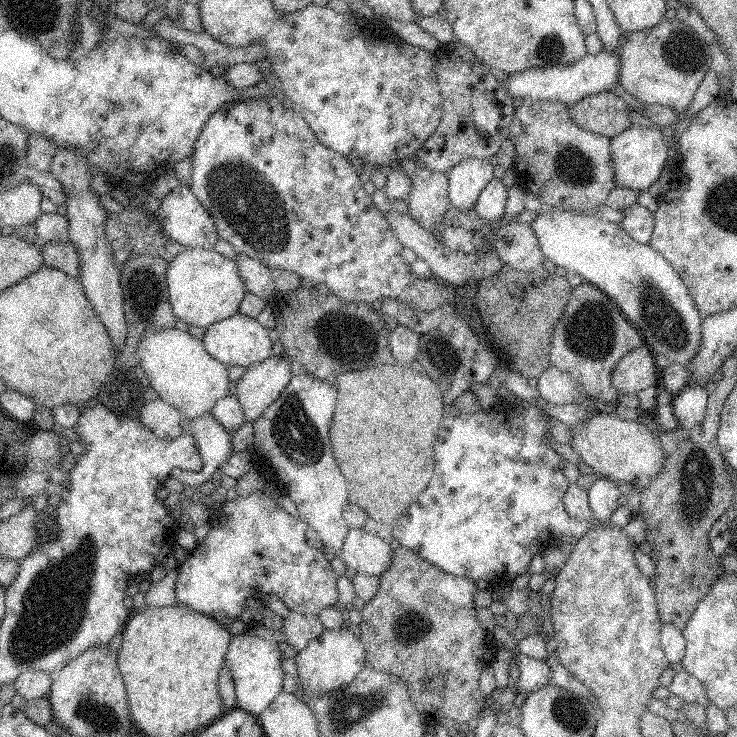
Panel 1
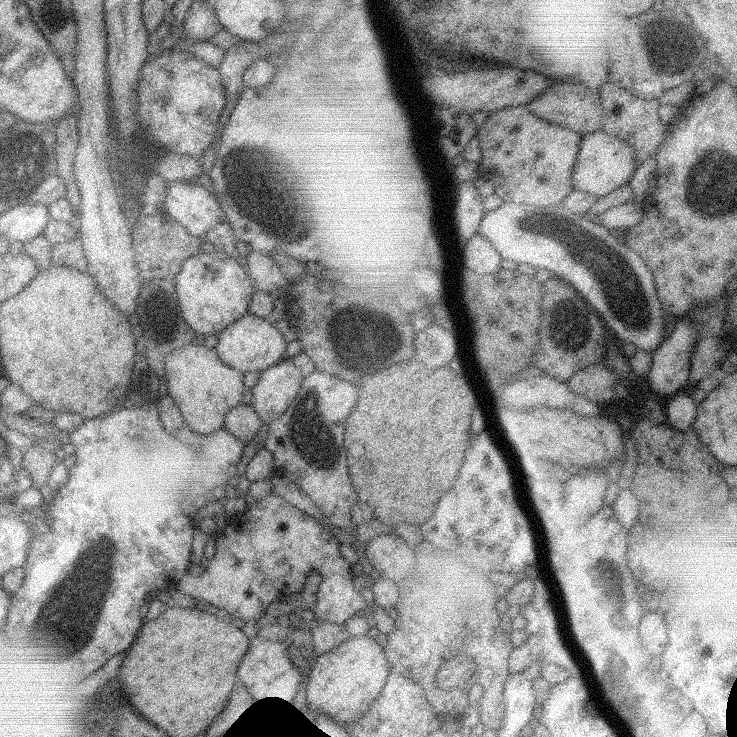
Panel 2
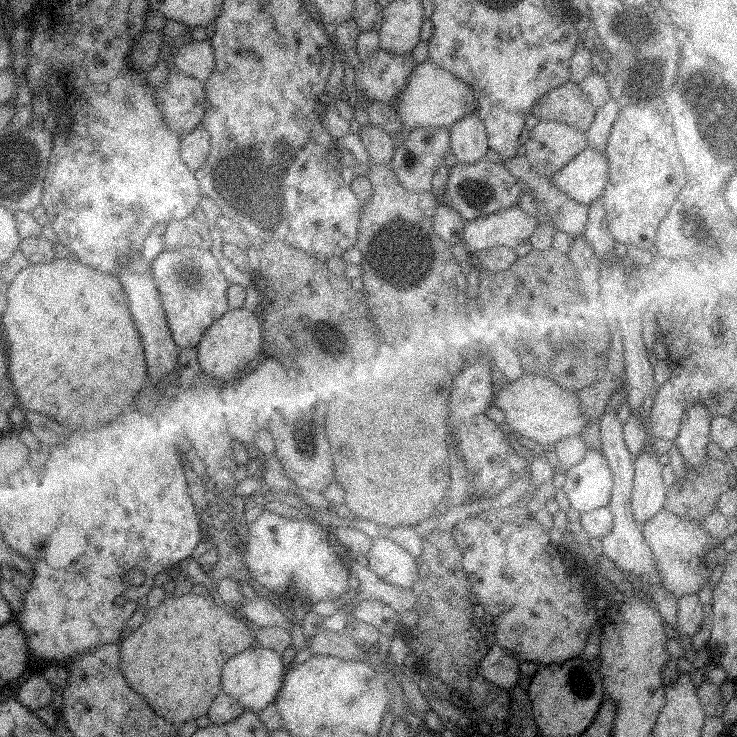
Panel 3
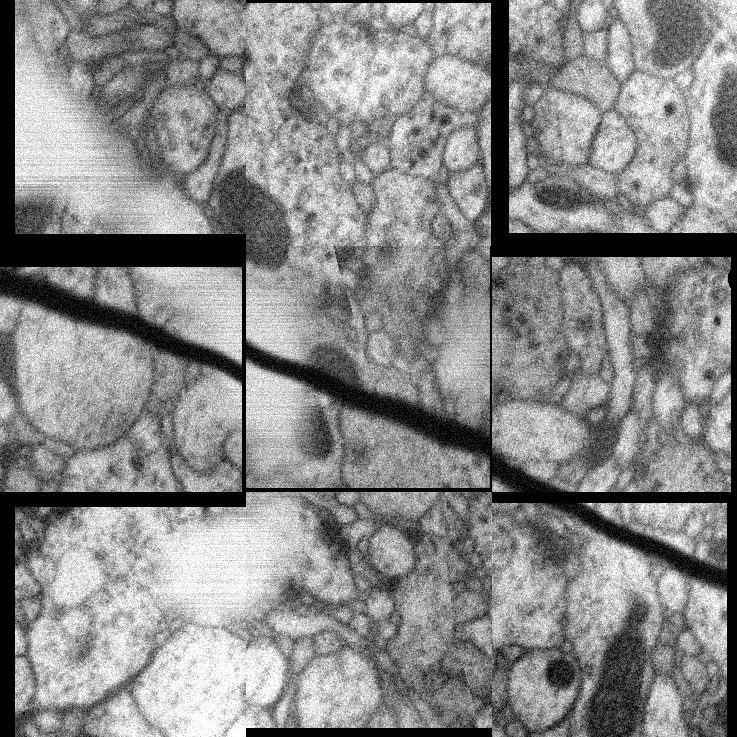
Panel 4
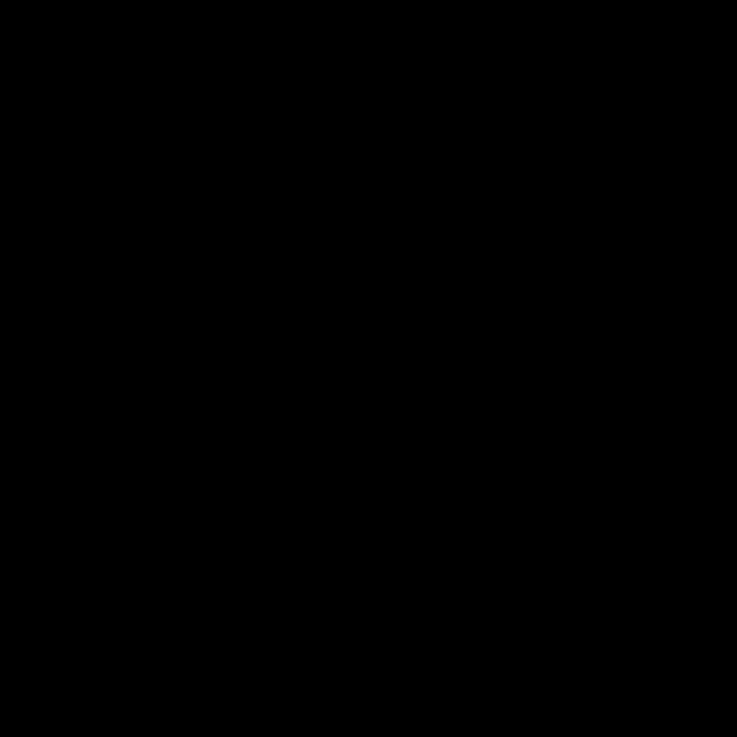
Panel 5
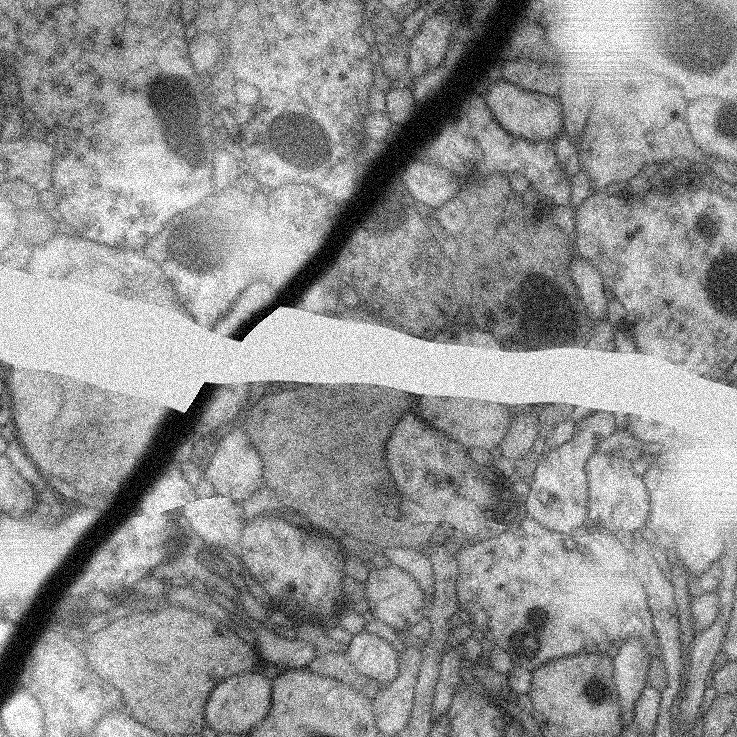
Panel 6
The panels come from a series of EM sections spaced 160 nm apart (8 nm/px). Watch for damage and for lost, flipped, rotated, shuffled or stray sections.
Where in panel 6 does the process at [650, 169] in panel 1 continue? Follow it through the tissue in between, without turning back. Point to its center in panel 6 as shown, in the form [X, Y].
[526, 115]

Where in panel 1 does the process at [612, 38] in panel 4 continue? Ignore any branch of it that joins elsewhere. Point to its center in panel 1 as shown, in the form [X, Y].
[610, 33]

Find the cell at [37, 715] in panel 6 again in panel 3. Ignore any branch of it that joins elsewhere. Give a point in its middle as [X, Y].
[35, 694]

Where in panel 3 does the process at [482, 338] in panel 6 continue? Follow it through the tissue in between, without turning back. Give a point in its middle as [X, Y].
[534, 407]

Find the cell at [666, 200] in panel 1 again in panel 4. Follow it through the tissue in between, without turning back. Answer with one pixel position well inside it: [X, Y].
[709, 320]

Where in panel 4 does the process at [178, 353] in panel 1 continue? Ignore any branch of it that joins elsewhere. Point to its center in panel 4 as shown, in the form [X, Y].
[204, 416]

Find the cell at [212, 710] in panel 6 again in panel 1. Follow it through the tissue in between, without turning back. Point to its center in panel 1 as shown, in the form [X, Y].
[255, 664]

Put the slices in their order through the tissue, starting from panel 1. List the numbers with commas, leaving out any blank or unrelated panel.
1, 2, 4, 3, 6

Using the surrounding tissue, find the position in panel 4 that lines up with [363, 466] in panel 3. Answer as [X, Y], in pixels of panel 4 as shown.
[370, 459]

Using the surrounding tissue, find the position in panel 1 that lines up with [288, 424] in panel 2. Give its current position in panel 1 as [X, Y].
[274, 421]

